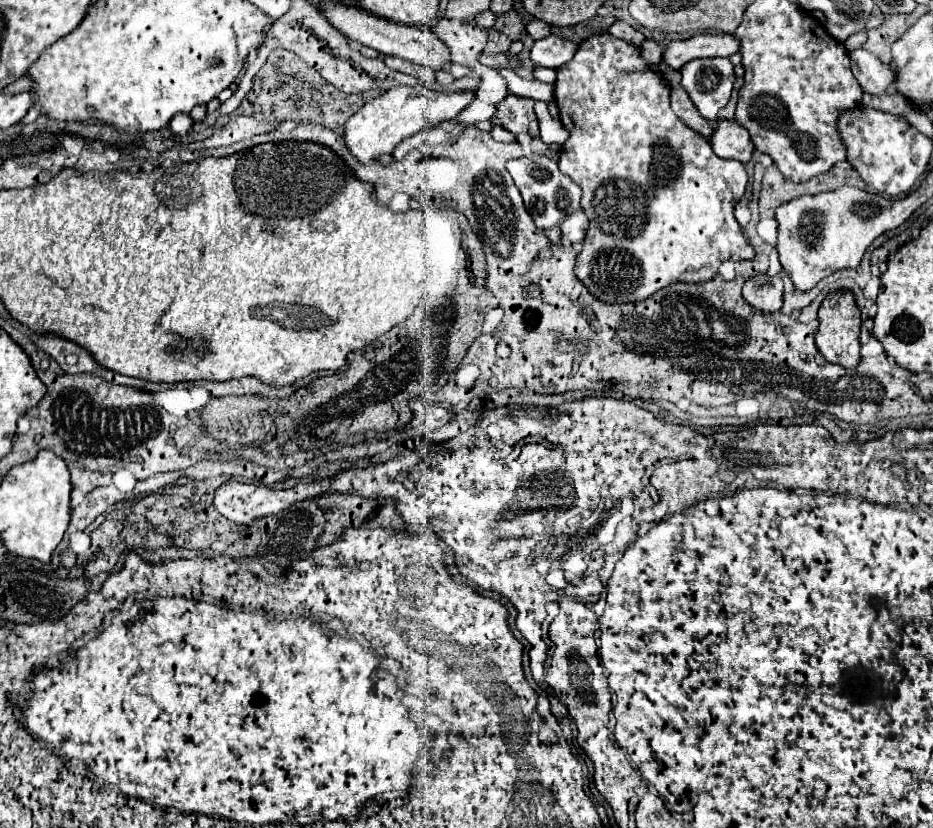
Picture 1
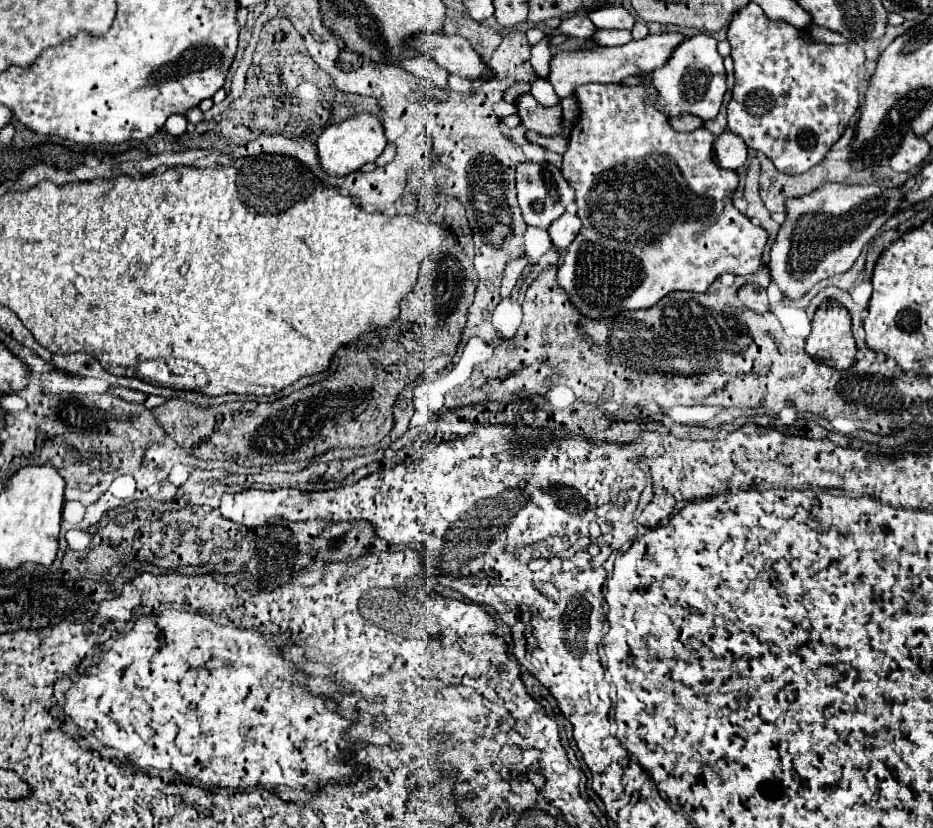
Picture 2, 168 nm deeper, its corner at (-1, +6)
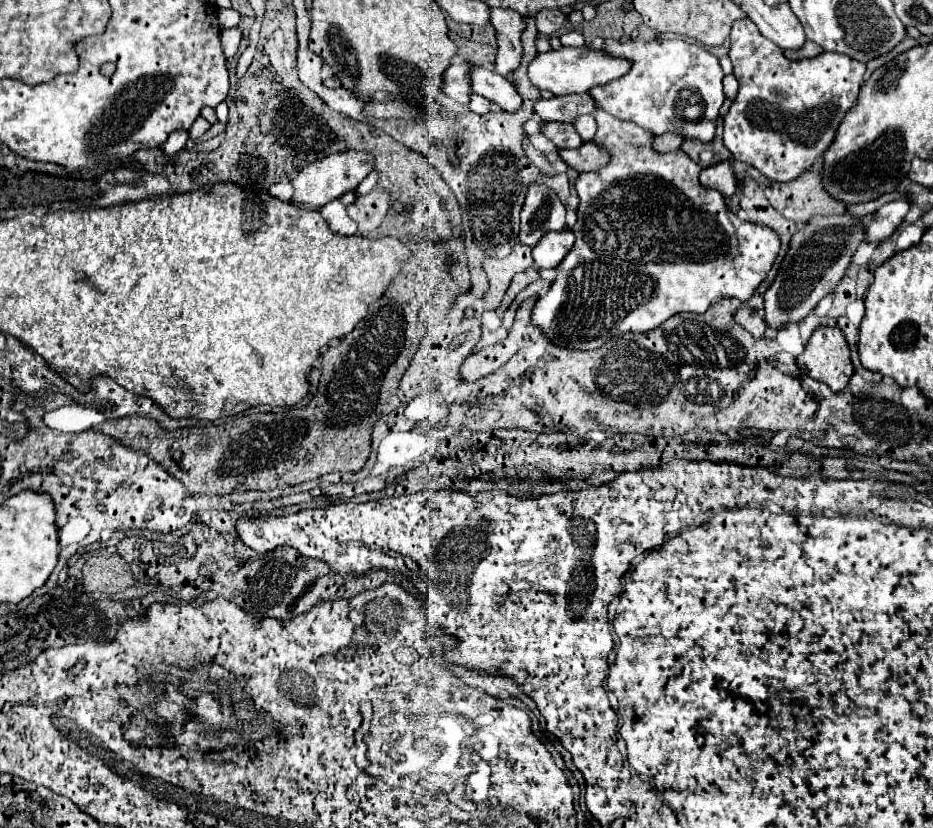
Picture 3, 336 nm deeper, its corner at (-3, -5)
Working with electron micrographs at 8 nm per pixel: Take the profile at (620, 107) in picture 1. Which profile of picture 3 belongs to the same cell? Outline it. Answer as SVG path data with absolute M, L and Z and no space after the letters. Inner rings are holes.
M596 109L594 119L598 129L592 143L608 151L610 163L592 173L582 171L576 177L574 187L580 197L578 219L572 227L576 243L556 267L558 275L550 291L536 301L534 323L556 345L588 351L626 331L650 331L676 313L704 313L720 297L748 301L780 251L778 235L772 229L762 233L762 227L760 233L754 229L750 233L744 223L736 221L726 207L724 195L700 185L702 167L684 151L656 153L652 149L654 133L620 121L604 113L604 109Z

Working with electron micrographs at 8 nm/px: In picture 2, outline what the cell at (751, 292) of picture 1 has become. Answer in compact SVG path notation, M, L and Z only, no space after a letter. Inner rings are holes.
M754 284L742 286L738 290L738 298L746 308L754 310L756 314L768 312L768 296L766 296L766 290L760 286L754 286Z

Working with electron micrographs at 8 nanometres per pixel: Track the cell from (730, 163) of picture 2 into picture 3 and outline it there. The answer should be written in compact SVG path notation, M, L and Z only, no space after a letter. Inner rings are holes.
M720 161L716 165L710 165L700 173L700 183L704 187L718 189L722 195L730 197L736 191L736 173L730 161Z

